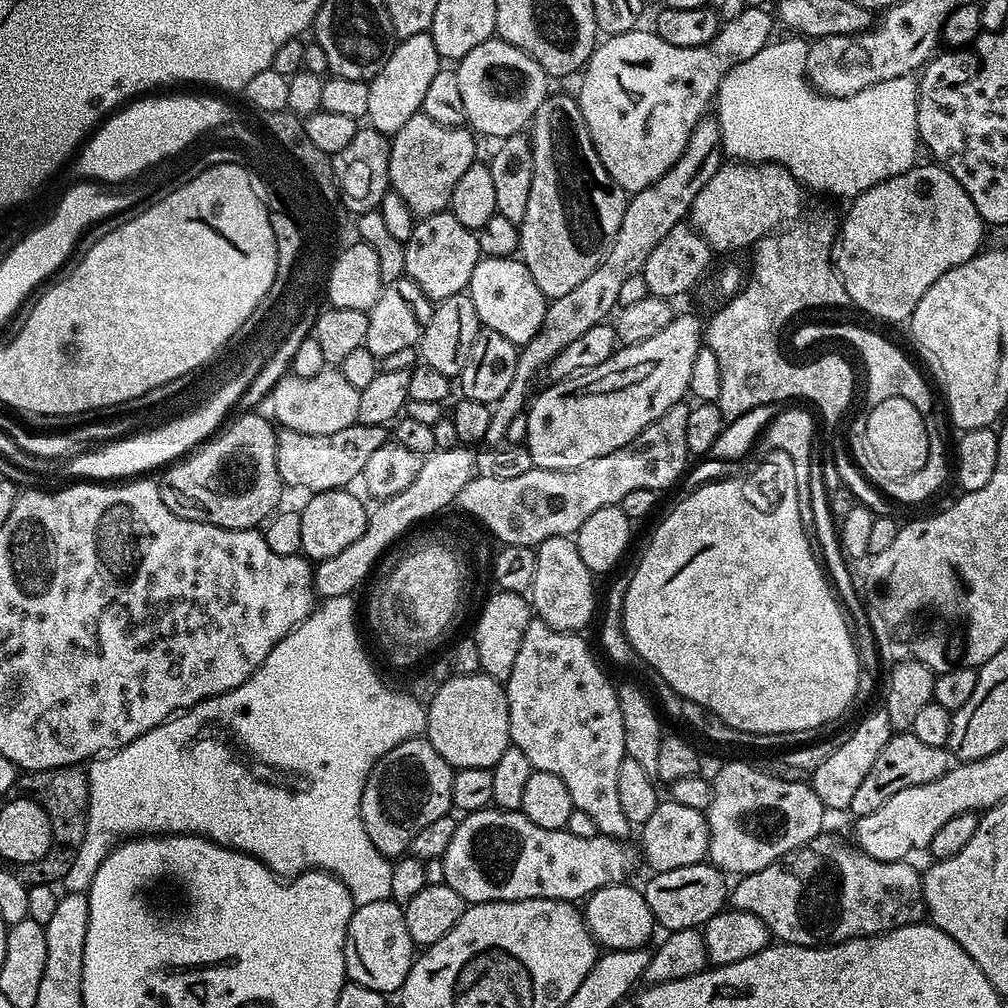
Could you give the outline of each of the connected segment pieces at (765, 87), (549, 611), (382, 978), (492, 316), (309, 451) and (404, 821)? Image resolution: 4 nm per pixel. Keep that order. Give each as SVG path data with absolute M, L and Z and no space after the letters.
M788 38L792 40L773 39L764 49L752 58L739 62L731 69L717 88L714 101L714 112L716 110L716 124L720 127L718 143L723 149L723 155L732 162L743 162L746 164L780 164L805 189L813 188L816 192L828 191L832 196L848 196L855 198L861 196L866 190L878 186L880 180L889 180L906 170L915 168L918 163L916 151L921 151L920 135L918 134L918 102L916 101L917 81L912 76L902 78L890 78L890 82L878 82L878 86L870 86L853 96L824 96L817 92L807 76L807 54L809 41L804 38Z
M555 536L546 538L536 548L536 573L530 589L530 603L535 615L546 626L559 632L579 633L598 612L598 596L592 585L594 574L582 562L582 554L578 554L578 546L572 536Z
M390 899L353 907L344 943L344 970L351 983L375 992L399 993L406 982L406 974L410 974L413 959L414 945L410 930L406 930L401 905Z
M512 256L479 259L466 289L466 295L474 302L474 310L478 310L481 325L498 330L502 338L510 338L510 342L517 346L530 342L542 326L550 303L544 292L545 289L531 277L526 265Z
M359 422L346 426L346 430L334 430L334 434L294 434L276 433L276 465L280 475L281 485L292 488L305 488L305 493L325 492L335 488L347 489L352 479L359 477L363 473L370 454L378 450L389 439L390 432L383 424L378 426L366 426Z
M426 738L402 742L402 746L394 746L394 750L387 752L377 762L362 790L360 817L364 823L366 834L370 834L370 842L374 842L374 846L378 846L378 850L383 856L389 858L403 857L409 851L411 840L420 830L453 811L453 771L452 765L446 762L446 758L442 758L442 754L438 754L438 750L434 750L434 746Z

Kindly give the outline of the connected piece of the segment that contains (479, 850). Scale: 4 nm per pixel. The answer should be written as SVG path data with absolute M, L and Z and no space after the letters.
M489 806L469 812L457 823L453 836L442 857L444 883L469 905L498 902L499 900L567 900L580 902L599 888L623 884L629 879L632 852L624 840L597 834L594 838L578 838L567 830L542 830L534 826L519 810Z

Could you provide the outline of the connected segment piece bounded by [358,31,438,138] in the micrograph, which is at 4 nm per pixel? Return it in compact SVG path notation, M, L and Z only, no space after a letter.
M427 31L395 37L389 43L386 58L378 62L378 70L374 70L374 74L363 83L363 104L358 117L359 123L364 123L361 124L363 131L387 138L405 118L413 115L424 89L433 79L432 59L437 59L437 56Z

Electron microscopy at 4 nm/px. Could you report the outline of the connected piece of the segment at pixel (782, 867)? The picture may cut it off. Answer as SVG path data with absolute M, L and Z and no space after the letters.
M821 834L802 848L796 848L788 852L782 858L778 858L770 866L762 870L754 870L750 874L739 877L730 888L730 904L735 911L754 914L754 918L762 918L764 925L768 927L769 933L781 944L797 944L807 948L826 948L830 944L844 944L847 940L856 940L859 936L878 936L881 932L893 932L895 928L901 928L907 924L918 924L925 919L926 909L924 907L924 885L921 873L916 873L916 868L908 860L875 860L861 852L859 847L851 843L843 844L836 836Z

